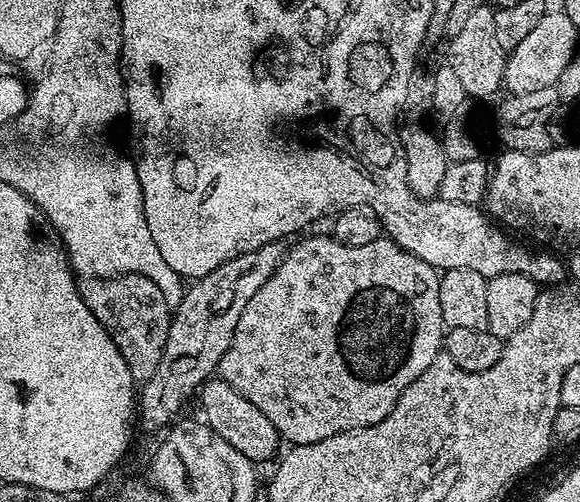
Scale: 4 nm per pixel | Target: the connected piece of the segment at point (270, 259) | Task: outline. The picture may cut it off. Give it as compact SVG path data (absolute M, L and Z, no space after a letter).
M267 243L250 253L240 254L231 258L218 269L212 270L202 278L195 280L184 293L183 298L173 310L171 327L167 333L166 349L163 350L162 359L154 371L152 378L148 379L140 389L137 404L138 425L146 431L163 430L167 428L178 416L184 401L200 389L205 381L210 379L220 366L220 361L233 340L234 329L237 328L242 310L246 307L254 293L258 291L276 272L278 265L284 259L285 246L279 243Z

